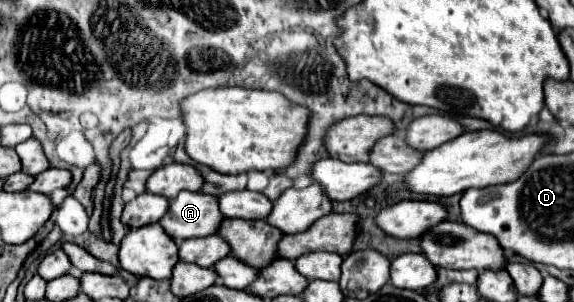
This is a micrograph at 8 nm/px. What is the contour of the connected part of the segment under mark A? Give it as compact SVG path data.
M181 191L169 201L169 209L161 217L159 225L175 243L181 243L183 239L191 237L213 235L217 221L223 221L217 197Z

